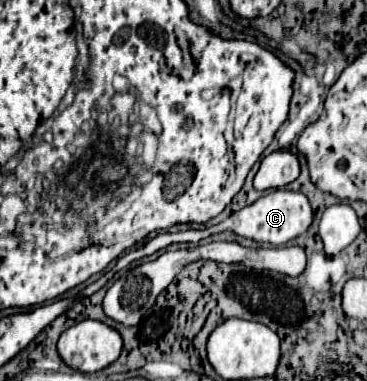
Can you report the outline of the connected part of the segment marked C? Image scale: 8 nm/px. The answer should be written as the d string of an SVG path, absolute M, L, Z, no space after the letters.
M276 189L264 197L260 197L256 203L232 213L226 221L214 225L214 227L208 227L208 229L202 229L202 231L180 231L180 233L160 233L156 235L154 239L150 239L144 247L140 249L134 249L130 253L122 255L116 262L113 269L107 271L102 275L100 279L96 282L91 283L86 288L84 288L79 295L82 297L90 297L98 289L101 289L109 280L111 280L114 275L120 270L128 266L128 263L136 261L136 259L142 259L142 257L150 257L154 255L156 251L162 251L166 249L168 245L172 243L198 243L210 235L216 235L216 233L222 233L222 231L234 231L236 235L242 235L246 239L252 239L256 243L270 243L270 245L286 245L288 241L296 239L298 235L302 235L312 223L312 207L306 199L306 195L302 193L296 193L296 191L288 191L288 189Z

